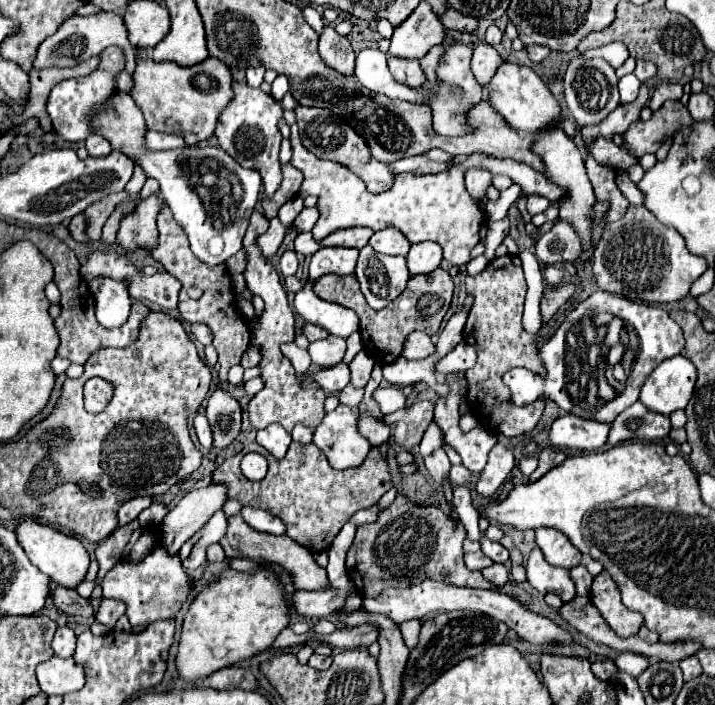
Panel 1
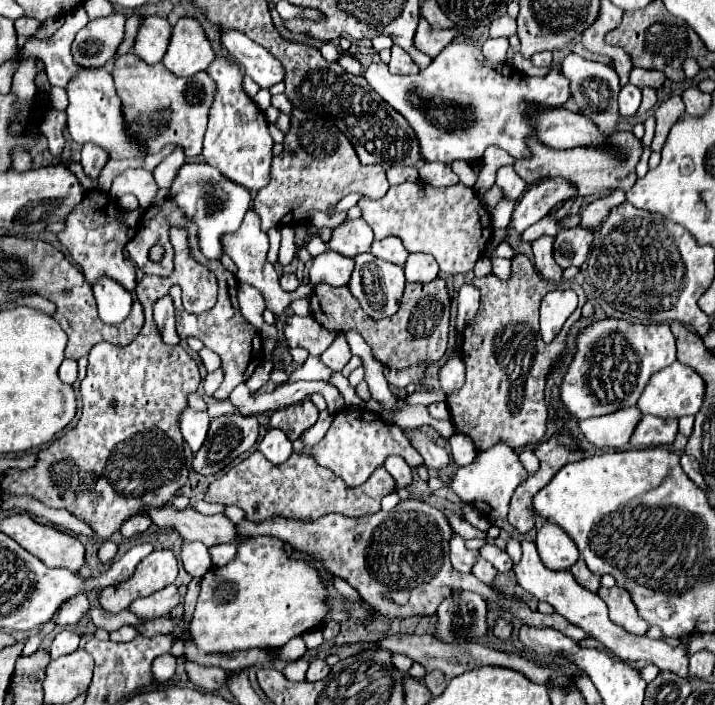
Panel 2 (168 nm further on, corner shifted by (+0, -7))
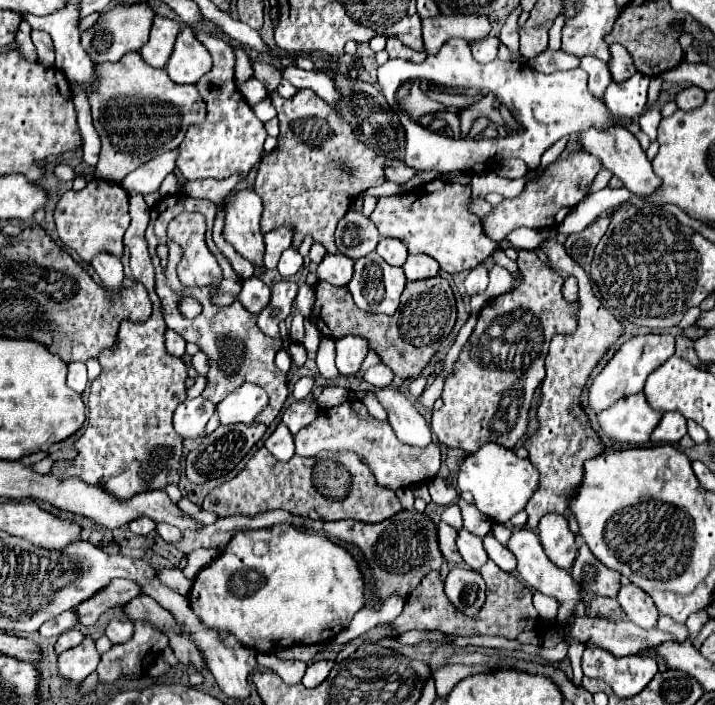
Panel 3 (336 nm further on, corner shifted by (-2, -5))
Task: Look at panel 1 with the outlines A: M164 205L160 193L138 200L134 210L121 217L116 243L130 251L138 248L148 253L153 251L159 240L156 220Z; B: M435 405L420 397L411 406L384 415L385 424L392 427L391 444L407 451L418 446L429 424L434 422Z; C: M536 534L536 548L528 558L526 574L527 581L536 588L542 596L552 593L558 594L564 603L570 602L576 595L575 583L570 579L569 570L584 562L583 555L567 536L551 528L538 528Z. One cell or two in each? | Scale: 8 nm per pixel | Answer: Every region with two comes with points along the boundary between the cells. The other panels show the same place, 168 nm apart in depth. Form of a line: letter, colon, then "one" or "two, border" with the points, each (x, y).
A: one
B: one
C: two, border (536, 547), (549, 563), (563, 567), (568, 571)

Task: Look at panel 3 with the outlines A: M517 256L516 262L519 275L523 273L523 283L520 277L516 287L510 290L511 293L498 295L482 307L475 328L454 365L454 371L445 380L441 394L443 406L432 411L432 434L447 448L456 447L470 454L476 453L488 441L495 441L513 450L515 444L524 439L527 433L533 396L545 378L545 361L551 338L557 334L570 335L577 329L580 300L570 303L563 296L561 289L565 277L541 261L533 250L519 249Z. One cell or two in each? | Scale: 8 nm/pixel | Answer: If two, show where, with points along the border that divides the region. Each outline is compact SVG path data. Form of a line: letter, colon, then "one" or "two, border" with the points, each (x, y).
A: one

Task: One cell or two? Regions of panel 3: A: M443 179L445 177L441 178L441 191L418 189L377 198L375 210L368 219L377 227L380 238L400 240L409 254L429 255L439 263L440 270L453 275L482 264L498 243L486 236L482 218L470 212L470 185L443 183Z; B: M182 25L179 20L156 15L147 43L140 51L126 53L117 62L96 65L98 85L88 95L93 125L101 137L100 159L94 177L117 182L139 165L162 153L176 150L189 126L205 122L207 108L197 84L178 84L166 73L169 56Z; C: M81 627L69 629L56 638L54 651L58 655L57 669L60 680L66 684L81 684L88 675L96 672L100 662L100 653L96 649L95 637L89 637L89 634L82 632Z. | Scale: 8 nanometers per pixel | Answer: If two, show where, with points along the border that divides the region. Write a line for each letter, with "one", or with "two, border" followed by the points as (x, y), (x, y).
A: one
B: two, border (138, 51), (147, 63), (155, 67), (165, 68)
C: two, border (85, 633), (76, 645), (58, 655)

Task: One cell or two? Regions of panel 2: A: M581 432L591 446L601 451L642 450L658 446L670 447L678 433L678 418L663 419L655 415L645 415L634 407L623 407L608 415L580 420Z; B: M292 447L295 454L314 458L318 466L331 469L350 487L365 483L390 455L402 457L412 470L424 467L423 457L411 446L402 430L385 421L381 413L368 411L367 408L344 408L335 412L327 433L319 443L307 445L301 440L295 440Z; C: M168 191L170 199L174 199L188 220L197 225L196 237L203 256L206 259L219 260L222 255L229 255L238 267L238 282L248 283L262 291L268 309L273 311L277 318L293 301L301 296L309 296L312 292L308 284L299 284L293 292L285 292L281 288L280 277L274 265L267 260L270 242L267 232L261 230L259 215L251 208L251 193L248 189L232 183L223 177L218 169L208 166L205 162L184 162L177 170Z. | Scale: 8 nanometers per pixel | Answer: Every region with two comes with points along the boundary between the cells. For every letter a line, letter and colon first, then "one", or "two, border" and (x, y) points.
A: two, border (642, 414), (630, 436), (627, 448)
B: one
C: two, border (250, 207), (243, 215), (238, 229), (226, 233), (221, 238), (221, 248), (224, 254)

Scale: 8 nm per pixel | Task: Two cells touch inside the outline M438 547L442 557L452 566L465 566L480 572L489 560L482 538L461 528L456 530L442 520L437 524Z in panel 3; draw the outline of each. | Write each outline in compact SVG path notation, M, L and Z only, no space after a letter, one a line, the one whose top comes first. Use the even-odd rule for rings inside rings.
M442 520L437 524L438 547L442 557L452 566L465 566L461 554L457 550L458 530Z
M461 528L458 530L457 550L461 554L465 567L480 572L481 567L489 560L485 548L482 545L482 538L476 534L468 533L468 530Z

